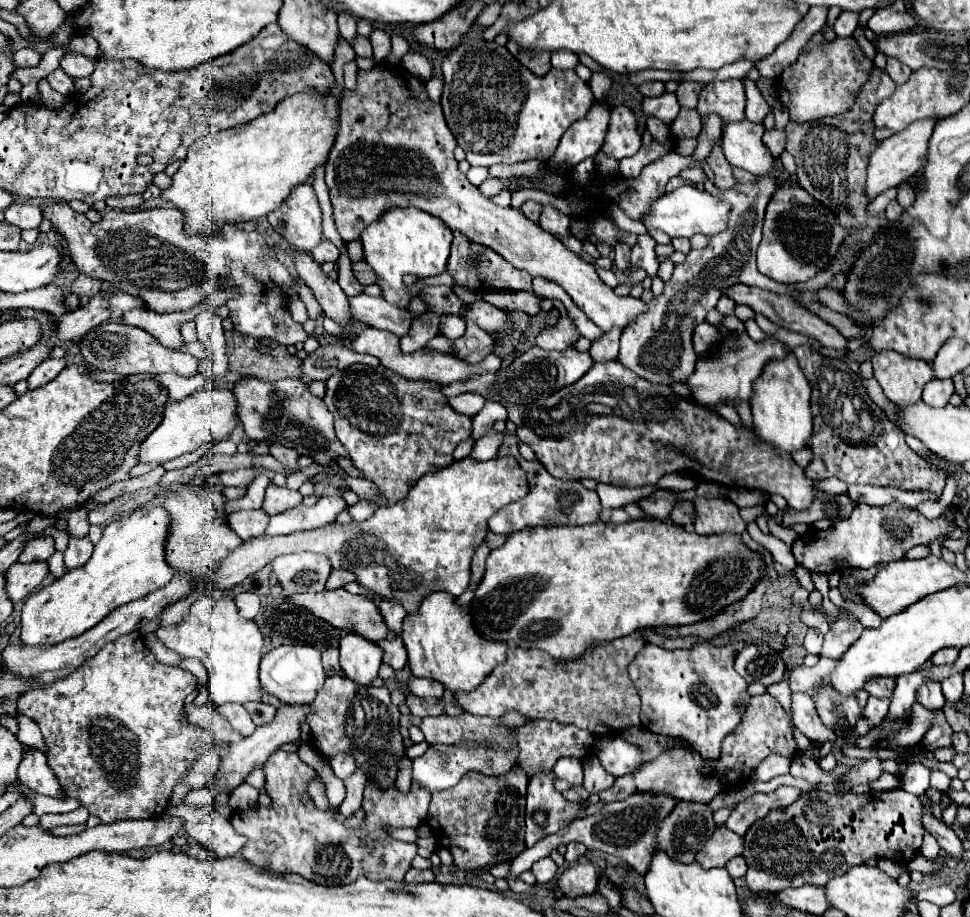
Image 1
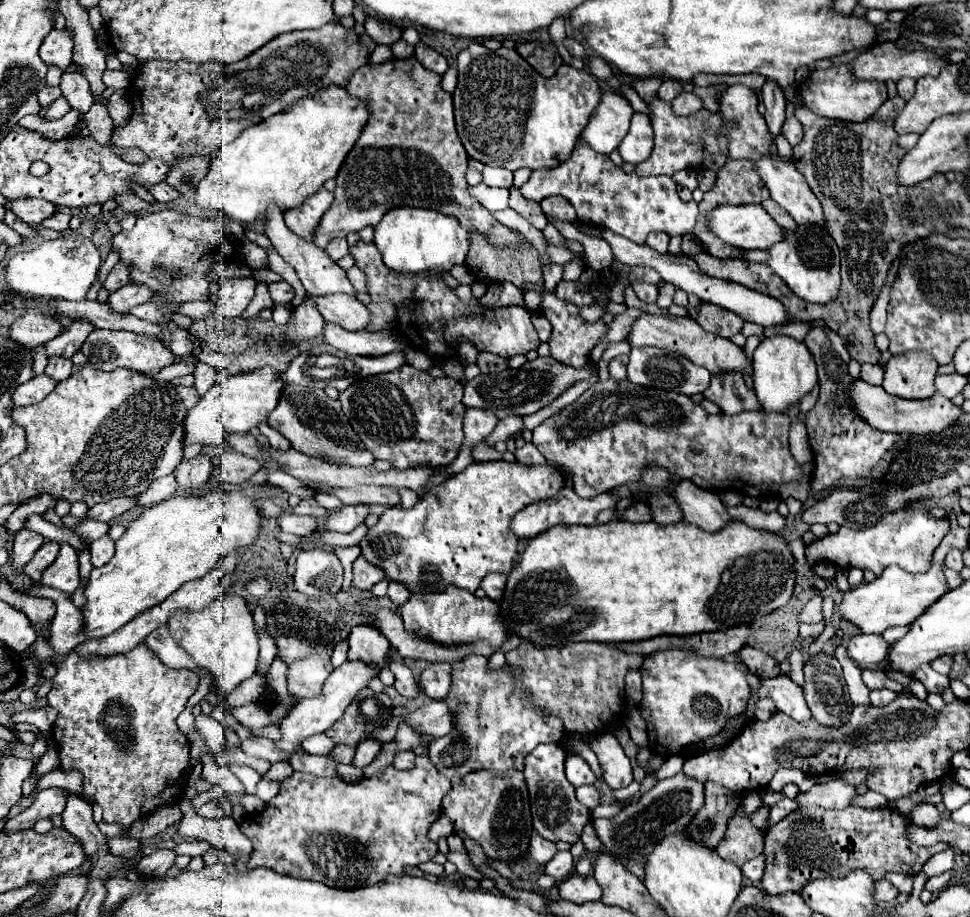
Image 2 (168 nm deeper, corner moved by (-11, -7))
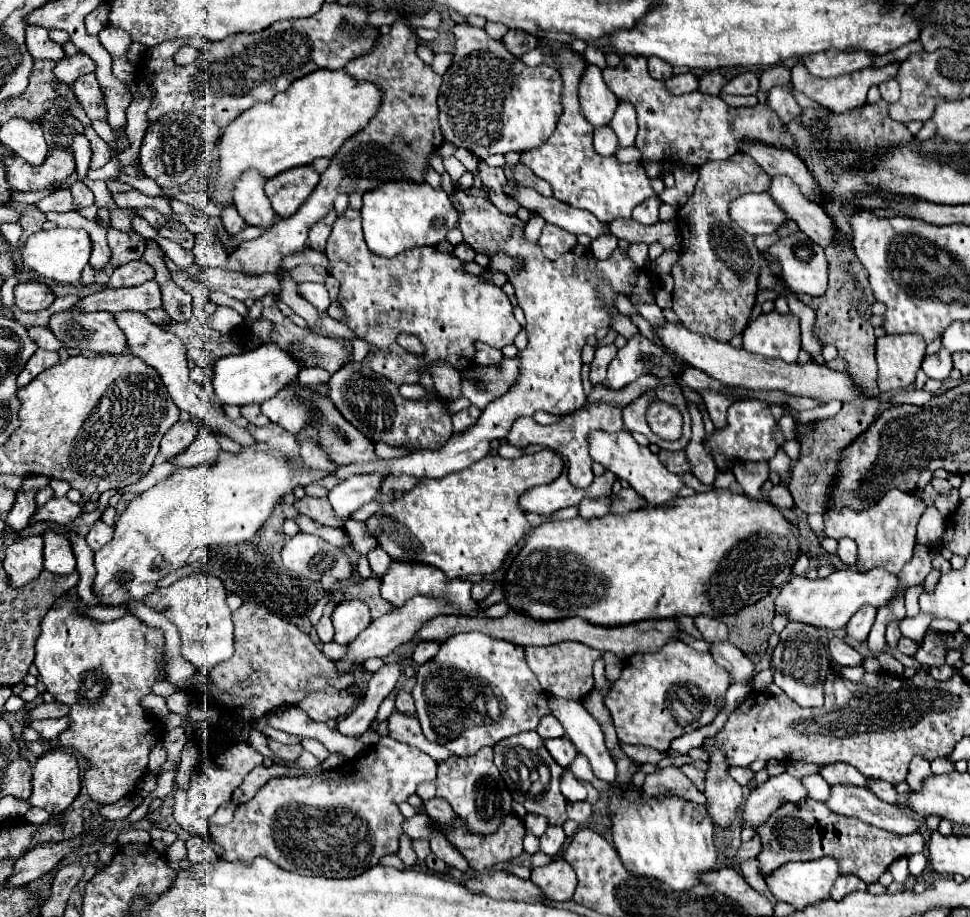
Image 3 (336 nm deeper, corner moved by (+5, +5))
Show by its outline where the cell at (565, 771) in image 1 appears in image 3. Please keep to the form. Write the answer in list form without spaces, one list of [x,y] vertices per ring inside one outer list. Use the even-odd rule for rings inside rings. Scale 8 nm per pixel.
[[[566,737],[548,739],[548,741],[546,741],[546,749],[548,749],[550,755],[554,757],[554,761],[556,761],[560,767],[564,767],[564,769],[568,769],[568,765],[570,765],[570,763],[576,759],[576,755],[578,755],[576,747],[572,747],[570,739],[566,739]]]

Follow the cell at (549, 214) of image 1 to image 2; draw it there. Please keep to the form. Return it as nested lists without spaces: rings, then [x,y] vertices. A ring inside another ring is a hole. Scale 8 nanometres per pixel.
[[[550,195],[548,199],[542,199],[540,201],[540,207],[542,211],[548,215],[548,217],[556,217],[556,219],[562,219],[562,221],[574,221],[576,219],[576,211],[574,207],[568,203],[568,199],[564,199],[562,195]]]

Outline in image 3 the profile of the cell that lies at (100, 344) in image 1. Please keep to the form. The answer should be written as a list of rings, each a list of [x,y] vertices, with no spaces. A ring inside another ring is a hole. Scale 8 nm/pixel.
[[[54,313],[50,317],[50,331],[62,341],[64,347],[76,347],[80,351],[122,355],[128,351],[124,333],[114,323],[112,313]]]

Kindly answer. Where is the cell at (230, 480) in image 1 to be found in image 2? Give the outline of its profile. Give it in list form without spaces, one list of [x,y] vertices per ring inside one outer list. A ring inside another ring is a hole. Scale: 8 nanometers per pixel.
[[[222,450],[220,454],[220,482],[226,485],[242,485],[250,479],[262,465],[256,460],[240,453]]]

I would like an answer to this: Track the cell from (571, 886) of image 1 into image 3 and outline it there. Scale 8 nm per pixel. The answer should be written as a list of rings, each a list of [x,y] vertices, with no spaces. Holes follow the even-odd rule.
[[[554,859],[546,867],[534,867],[530,877],[552,901],[568,901],[576,891],[576,873],[564,859]]]

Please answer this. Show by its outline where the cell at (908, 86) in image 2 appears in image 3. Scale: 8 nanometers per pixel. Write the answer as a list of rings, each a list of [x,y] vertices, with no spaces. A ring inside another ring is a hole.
[[[888,79],[888,81],[880,83],[880,93],[882,93],[882,99],[886,99],[888,103],[894,103],[900,97],[898,81],[896,79]]]

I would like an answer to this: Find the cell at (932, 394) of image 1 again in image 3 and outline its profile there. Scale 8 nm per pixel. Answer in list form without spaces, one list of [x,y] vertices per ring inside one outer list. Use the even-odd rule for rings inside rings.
[[[940,349],[936,355],[928,355],[922,361],[922,371],[930,379],[948,379],[952,369],[952,355],[946,349]]]

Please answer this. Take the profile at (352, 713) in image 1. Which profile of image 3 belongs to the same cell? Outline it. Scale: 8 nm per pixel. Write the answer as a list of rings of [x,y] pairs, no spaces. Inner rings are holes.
[[[328,687],[326,691],[316,693],[314,697],[306,697],[300,701],[300,709],[304,709],[314,721],[328,721],[340,715],[346,715],[358,703],[356,691],[352,689],[336,689]]]

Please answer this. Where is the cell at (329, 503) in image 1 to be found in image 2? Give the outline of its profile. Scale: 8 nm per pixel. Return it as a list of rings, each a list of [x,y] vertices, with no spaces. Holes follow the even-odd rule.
[[[346,505],[334,513],[330,513],[324,521],[328,531],[338,531],[338,533],[350,533],[354,527],[364,523],[368,517],[370,507],[368,505]]]

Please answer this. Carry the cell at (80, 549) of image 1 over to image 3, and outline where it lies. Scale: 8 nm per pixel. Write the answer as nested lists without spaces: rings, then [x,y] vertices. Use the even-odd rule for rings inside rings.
[[[98,519],[98,521],[90,527],[90,531],[88,531],[88,535],[86,535],[86,543],[90,545],[92,551],[100,551],[100,549],[112,539],[112,535],[114,535],[114,529],[112,529],[110,525],[106,525],[104,521]]]

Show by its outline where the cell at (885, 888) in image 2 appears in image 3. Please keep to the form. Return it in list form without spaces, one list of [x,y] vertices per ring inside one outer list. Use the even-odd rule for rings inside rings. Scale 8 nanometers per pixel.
[[[840,875],[840,877],[836,879],[836,883],[834,883],[834,887],[832,887],[830,897],[832,897],[834,901],[840,901],[840,899],[844,899],[848,893],[864,891],[864,889],[866,889],[866,883],[864,883],[860,877],[856,877],[856,875]]]

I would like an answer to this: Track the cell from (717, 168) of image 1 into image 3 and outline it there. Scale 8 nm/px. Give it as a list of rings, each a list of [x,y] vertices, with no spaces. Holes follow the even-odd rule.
[[[742,153],[732,155],[732,159],[706,163],[698,167],[698,173],[700,179],[694,193],[678,209],[680,217],[676,217],[684,249],[672,267],[676,281],[672,309],[686,329],[710,335],[718,341],[730,341],[746,329],[758,293],[758,271],[764,261],[754,247],[754,237],[746,231],[738,231],[738,227],[730,223],[728,203],[744,193],[764,193],[770,185],[770,177],[752,157]]]

